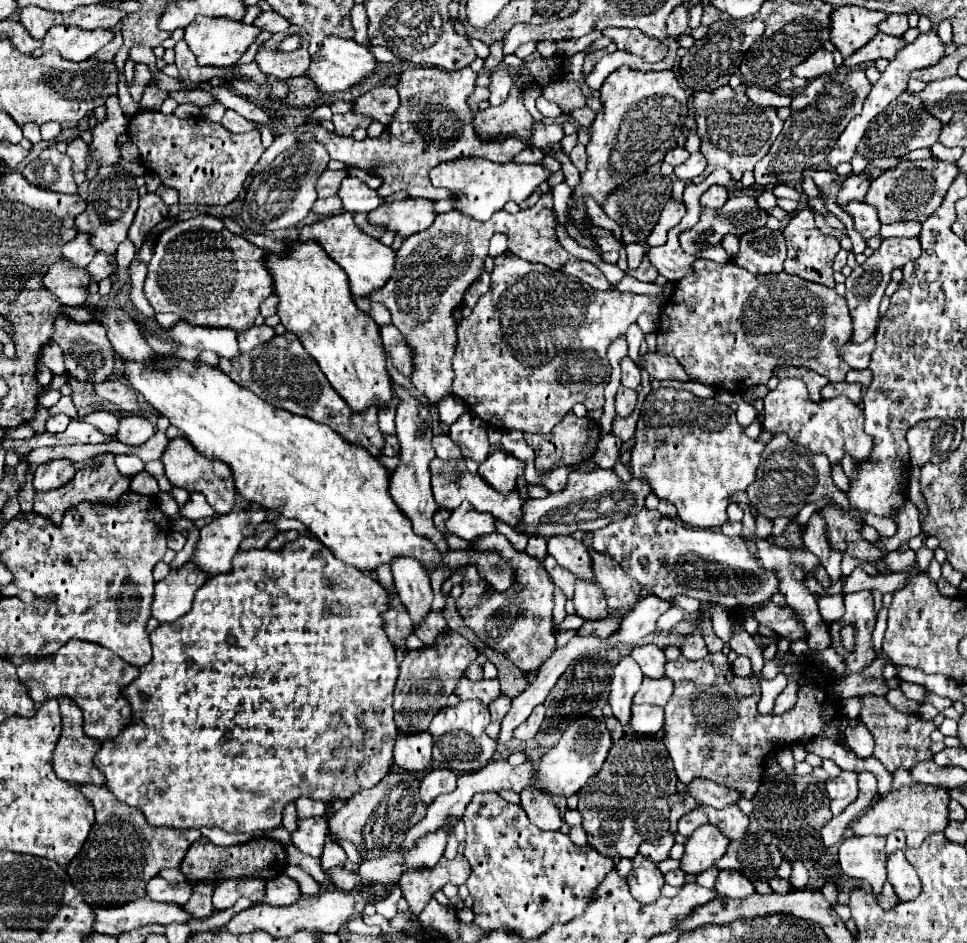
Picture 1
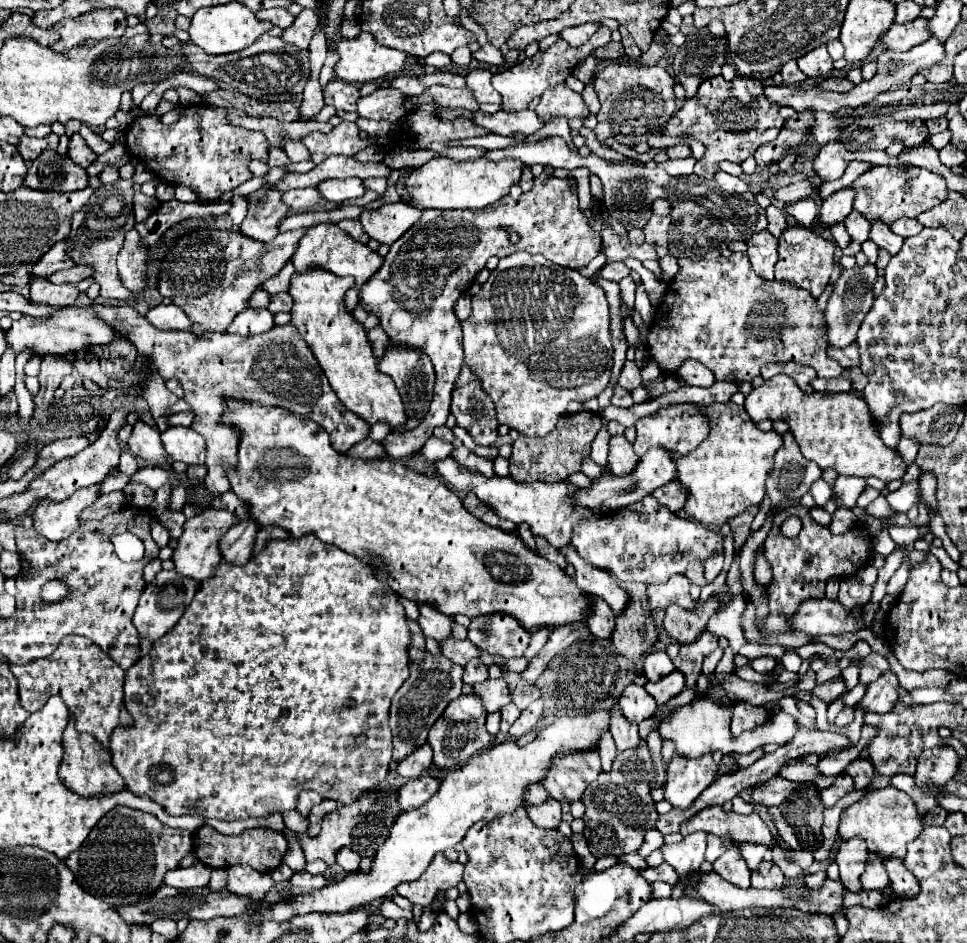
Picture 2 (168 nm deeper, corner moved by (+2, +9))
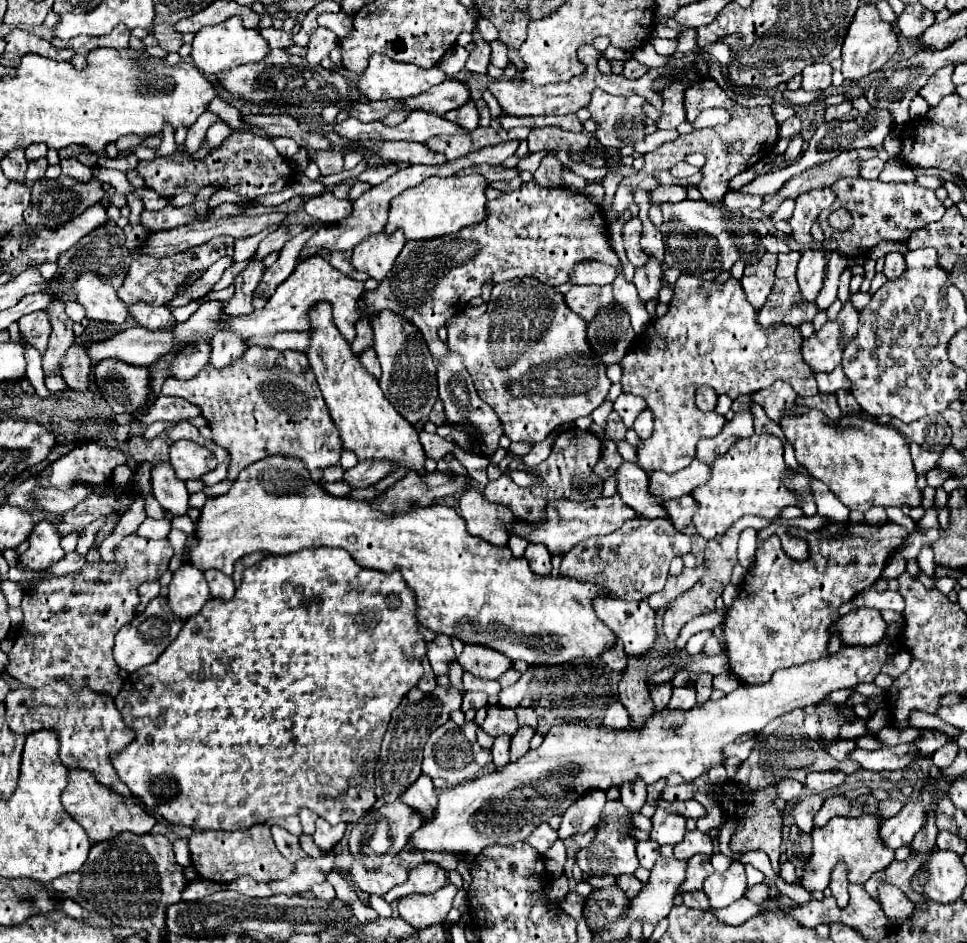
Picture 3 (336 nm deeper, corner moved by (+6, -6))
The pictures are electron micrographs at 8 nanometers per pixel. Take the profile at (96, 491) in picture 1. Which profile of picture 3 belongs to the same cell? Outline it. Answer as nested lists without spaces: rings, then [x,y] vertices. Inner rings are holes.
[[[49,521],[37,523],[29,535],[29,549],[21,553],[19,561],[23,567],[31,571],[45,571],[59,559],[63,559],[63,549],[59,547],[59,533],[55,531],[57,525]]]

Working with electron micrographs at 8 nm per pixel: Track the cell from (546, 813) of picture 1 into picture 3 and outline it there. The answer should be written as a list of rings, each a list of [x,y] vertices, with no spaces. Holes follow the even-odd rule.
[[[541,823],[527,839],[527,843],[535,849],[541,851],[541,855],[545,855],[545,851],[557,841],[557,831],[549,827],[549,823]]]

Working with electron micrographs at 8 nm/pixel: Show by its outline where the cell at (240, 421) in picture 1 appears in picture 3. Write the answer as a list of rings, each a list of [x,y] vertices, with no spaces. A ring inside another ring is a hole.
[[[265,457],[257,463],[253,463],[251,467],[243,469],[237,477],[237,481],[233,483],[233,487],[225,493],[225,495],[219,495],[217,499],[209,499],[203,509],[201,509],[201,515],[195,523],[195,533],[197,537],[197,545],[191,547],[187,551],[187,557],[185,557],[185,563],[191,563],[195,565],[197,569],[201,571],[207,571],[207,569],[217,569],[225,575],[231,575],[233,573],[233,563],[255,553],[255,551],[265,551],[265,553],[273,553],[273,555],[287,555],[287,553],[295,553],[295,551],[301,551],[301,549],[307,549],[307,547],[343,547],[345,551],[351,553],[351,557],[357,561],[357,565],[361,567],[367,567],[367,569],[377,569],[377,571],[385,571],[385,573],[391,573],[391,571],[399,571],[407,585],[413,587],[415,595],[417,595],[417,619],[423,627],[435,631],[435,633],[443,633],[443,635],[449,635],[449,637],[457,637],[459,641],[463,643],[477,643],[477,645],[485,645],[485,647],[491,647],[495,651],[501,651],[505,657],[509,657],[511,661],[515,659],[523,659],[525,663],[529,663],[531,667],[541,667],[541,665],[561,665],[561,663],[569,663],[569,661],[575,661],[575,659],[589,659],[589,661],[595,661],[601,657],[603,651],[607,651],[609,647],[617,645],[617,637],[613,635],[613,631],[595,615],[593,611],[593,599],[597,597],[607,597],[609,591],[605,591],[603,587],[593,587],[591,583],[579,583],[577,579],[569,579],[569,577],[543,577],[543,575],[535,575],[529,565],[527,565],[527,559],[525,557],[513,557],[511,549],[509,547],[497,547],[497,545],[491,545],[489,541],[485,539],[477,539],[473,535],[469,535],[467,527],[465,527],[465,519],[461,519],[459,513],[455,513],[455,509],[451,507],[445,507],[445,505],[429,505],[429,507],[415,507],[413,511],[409,513],[403,513],[403,515],[383,515],[381,511],[375,511],[371,507],[371,501],[351,501],[351,499],[345,499],[345,497],[331,497],[323,491],[323,487],[319,483],[315,483],[309,475],[309,471],[305,469],[305,465],[299,461],[299,459],[287,459],[287,457]],[[533,637],[553,637],[553,651],[547,653],[543,649],[537,649],[535,645],[529,645]]]

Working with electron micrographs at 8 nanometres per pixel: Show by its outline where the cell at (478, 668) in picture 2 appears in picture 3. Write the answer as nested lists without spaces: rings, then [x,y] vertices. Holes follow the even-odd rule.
[[[467,693],[463,697],[463,707],[461,709],[463,709],[463,713],[467,713],[467,711],[477,711],[485,705],[487,705],[487,697],[483,693]]]

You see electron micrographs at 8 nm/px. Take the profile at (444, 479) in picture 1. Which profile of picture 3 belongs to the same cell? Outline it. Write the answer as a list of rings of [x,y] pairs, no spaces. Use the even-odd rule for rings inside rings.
[[[619,495],[601,497],[601,499],[585,501],[585,503],[573,503],[573,501],[561,499],[561,501],[557,501],[557,507],[553,503],[549,503],[545,513],[547,513],[547,523],[517,521],[513,525],[513,533],[521,535],[521,537],[527,537],[533,543],[543,543],[543,545],[547,545],[547,549],[551,553],[561,553],[561,555],[565,551],[569,551],[569,547],[575,547],[577,543],[581,543],[581,541],[585,541],[589,537],[609,535],[615,529],[619,529],[625,521],[637,517],[637,513],[629,505],[625,505]]]

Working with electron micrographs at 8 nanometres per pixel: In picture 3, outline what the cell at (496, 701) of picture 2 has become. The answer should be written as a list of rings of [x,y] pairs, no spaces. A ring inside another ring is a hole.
[[[493,705],[487,709],[487,719],[481,727],[491,737],[499,737],[501,733],[513,735],[519,729],[517,713],[513,709],[501,709],[499,705]]]

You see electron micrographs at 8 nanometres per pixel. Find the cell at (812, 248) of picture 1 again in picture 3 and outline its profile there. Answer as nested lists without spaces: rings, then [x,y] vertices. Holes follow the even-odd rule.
[[[789,251],[781,253],[777,257],[777,271],[775,271],[775,285],[773,293],[769,295],[767,303],[759,311],[759,325],[761,327],[771,327],[771,325],[793,325],[799,327],[805,321],[813,321],[817,315],[811,305],[807,305],[801,299],[797,279],[795,279],[795,269],[799,263],[799,253]]]

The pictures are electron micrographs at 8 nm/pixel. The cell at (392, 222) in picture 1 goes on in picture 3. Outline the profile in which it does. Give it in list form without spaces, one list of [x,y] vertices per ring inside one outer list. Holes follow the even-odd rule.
[[[395,231],[391,237],[387,237],[385,233],[371,235],[353,249],[351,265],[357,271],[369,273],[369,277],[373,277],[375,281],[383,281],[391,271],[403,245],[405,239],[401,231]]]

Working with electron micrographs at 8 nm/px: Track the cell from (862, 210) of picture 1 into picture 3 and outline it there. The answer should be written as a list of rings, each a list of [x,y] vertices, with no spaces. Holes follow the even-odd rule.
[[[889,253],[885,257],[885,267],[883,267],[883,275],[887,279],[897,279],[905,273],[905,259],[901,253]]]

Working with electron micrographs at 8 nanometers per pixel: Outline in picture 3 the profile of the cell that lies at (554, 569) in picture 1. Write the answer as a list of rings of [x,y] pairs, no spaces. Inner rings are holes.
[[[529,543],[525,559],[529,561],[529,567],[539,575],[551,575],[551,555],[543,543]]]

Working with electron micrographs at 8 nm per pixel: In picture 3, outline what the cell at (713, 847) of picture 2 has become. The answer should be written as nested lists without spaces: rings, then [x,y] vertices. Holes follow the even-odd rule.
[[[697,855],[697,857],[691,857],[687,861],[687,877],[685,877],[685,883],[679,887],[679,893],[689,893],[689,891],[697,891],[701,889],[703,881],[709,875],[713,873],[713,867],[711,867],[711,861],[707,855]]]

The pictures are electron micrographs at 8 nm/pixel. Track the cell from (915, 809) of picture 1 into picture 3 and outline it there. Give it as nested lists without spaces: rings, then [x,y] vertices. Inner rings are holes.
[[[861,815],[861,817],[833,817],[825,827],[815,827],[811,831],[813,851],[805,863],[805,871],[801,877],[801,887],[809,893],[825,891],[829,885],[831,869],[837,863],[847,865],[849,883],[863,885],[873,873],[885,869],[893,861],[893,849],[885,847],[879,839],[879,819],[875,815]]]

